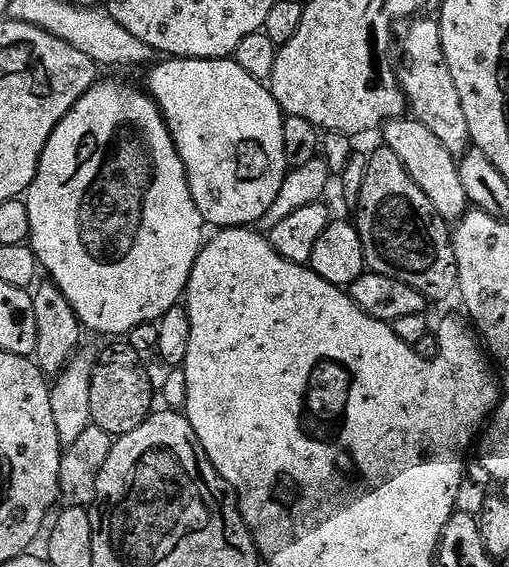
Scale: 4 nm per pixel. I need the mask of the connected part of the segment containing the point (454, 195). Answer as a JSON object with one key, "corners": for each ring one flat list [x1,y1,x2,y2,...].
{"corners":[[413,118,389,120,381,129,380,135,381,143,390,148,392,154,400,158,400,162,404,162,404,170,408,170,416,186,424,190,424,195,428,202,432,202,432,206,436,206,436,214,440,214,440,218,447,222,457,222,466,215,471,203,464,185,460,183,458,160,448,154,448,149,440,143,440,138,436,138,436,134,432,134,432,130,424,126,424,122]]}

